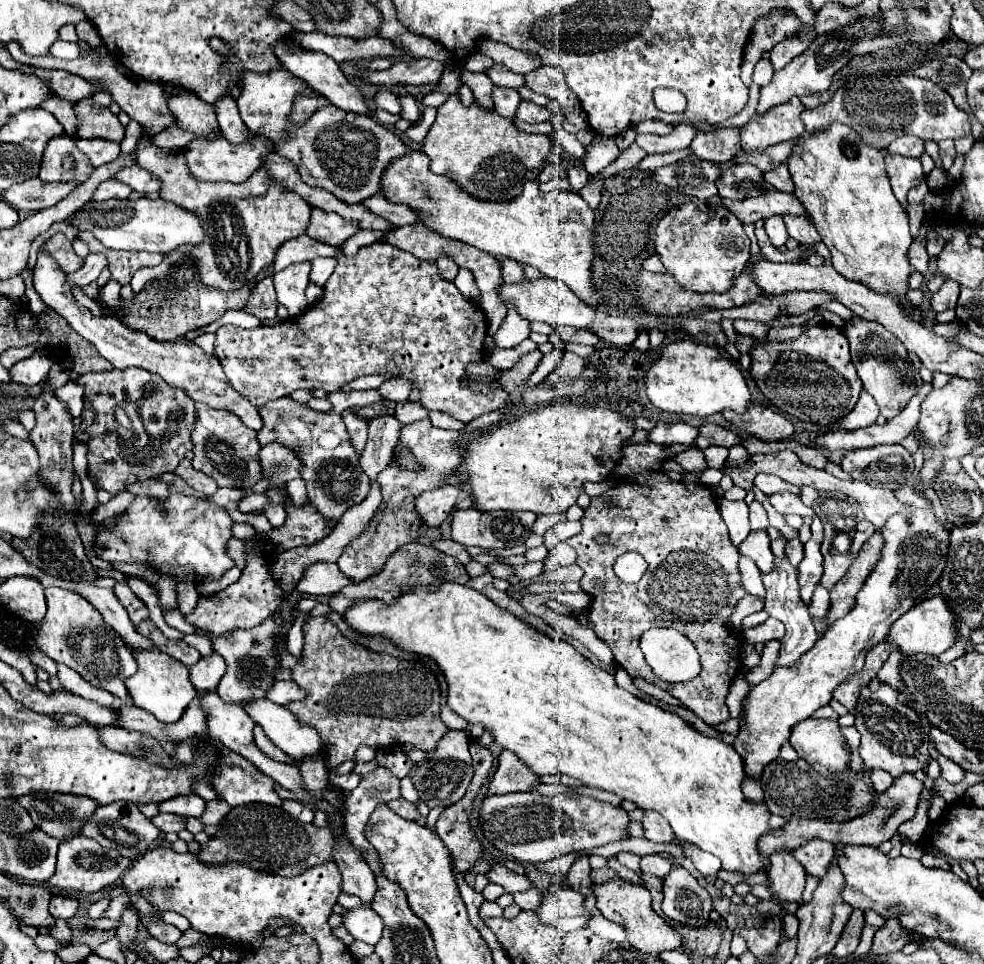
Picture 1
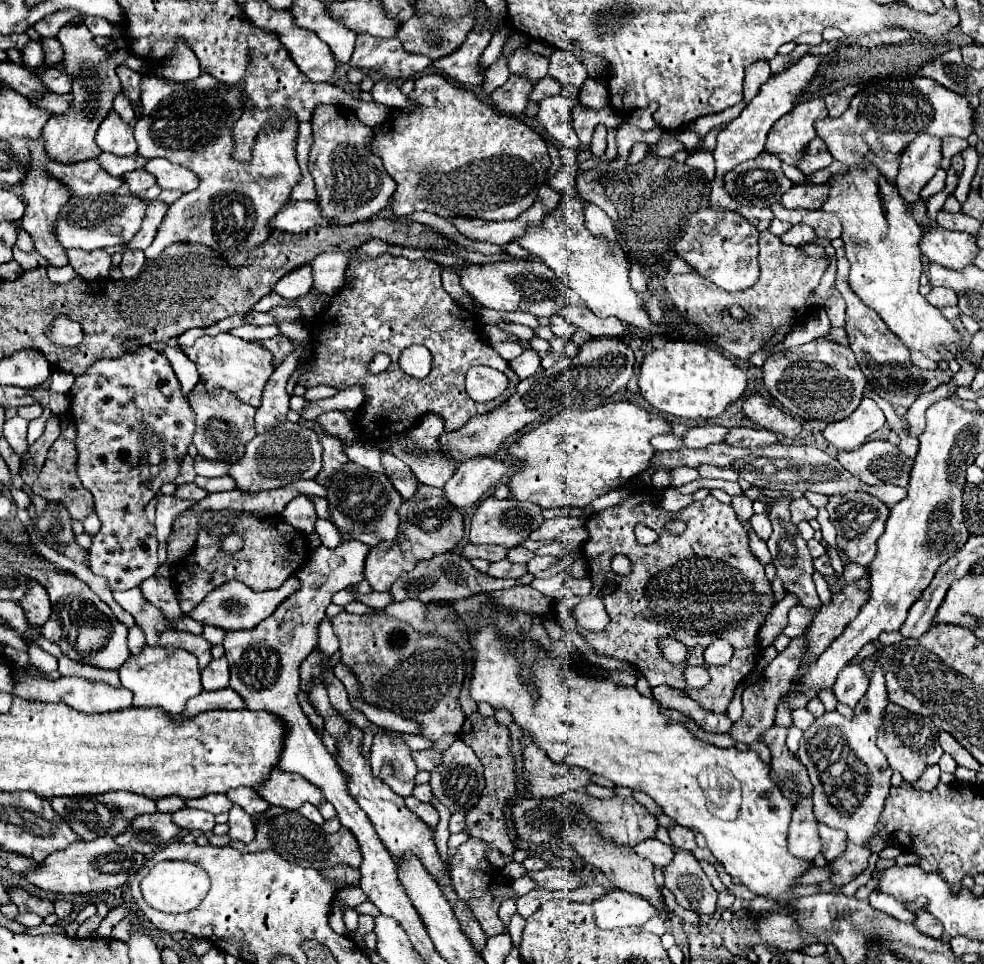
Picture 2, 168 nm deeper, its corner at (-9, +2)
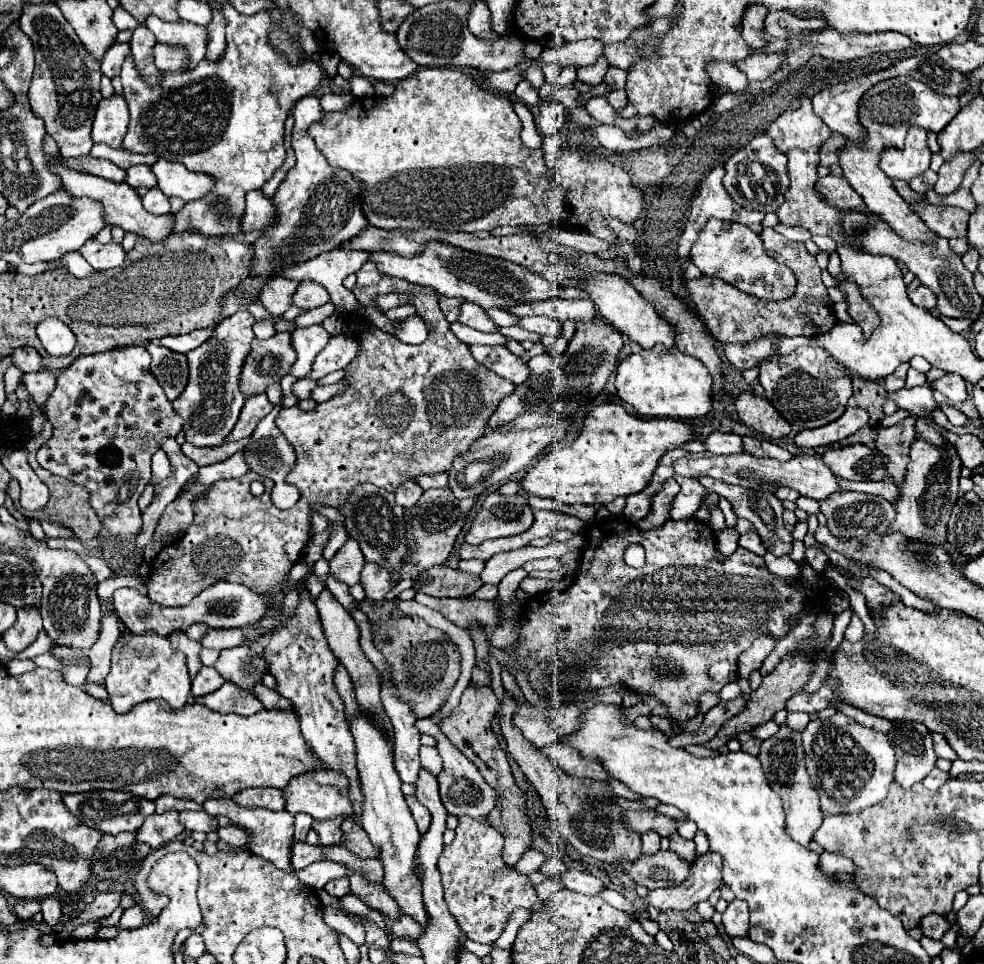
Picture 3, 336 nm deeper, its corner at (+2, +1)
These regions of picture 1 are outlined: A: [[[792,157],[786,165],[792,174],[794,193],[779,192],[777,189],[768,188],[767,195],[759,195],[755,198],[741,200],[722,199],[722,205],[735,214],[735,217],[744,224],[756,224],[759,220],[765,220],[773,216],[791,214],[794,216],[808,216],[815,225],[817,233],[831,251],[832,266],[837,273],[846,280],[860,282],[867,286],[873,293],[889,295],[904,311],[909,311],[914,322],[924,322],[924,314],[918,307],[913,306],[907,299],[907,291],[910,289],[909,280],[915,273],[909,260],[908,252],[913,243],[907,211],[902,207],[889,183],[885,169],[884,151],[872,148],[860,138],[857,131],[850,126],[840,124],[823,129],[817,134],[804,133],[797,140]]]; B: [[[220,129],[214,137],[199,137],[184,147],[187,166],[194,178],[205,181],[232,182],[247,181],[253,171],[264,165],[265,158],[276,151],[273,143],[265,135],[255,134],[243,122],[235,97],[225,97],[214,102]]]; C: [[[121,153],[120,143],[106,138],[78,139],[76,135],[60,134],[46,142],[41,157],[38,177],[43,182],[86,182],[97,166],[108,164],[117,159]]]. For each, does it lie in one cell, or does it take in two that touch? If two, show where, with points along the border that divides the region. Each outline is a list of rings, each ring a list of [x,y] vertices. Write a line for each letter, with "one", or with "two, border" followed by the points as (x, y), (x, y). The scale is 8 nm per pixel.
A: two, border (794, 193), (800, 204), (807, 215)
B: two, border (219, 130), (232, 142), (240, 142), (249, 131)
C: two, border (78, 139), (76, 146), (85, 154), (94, 167)

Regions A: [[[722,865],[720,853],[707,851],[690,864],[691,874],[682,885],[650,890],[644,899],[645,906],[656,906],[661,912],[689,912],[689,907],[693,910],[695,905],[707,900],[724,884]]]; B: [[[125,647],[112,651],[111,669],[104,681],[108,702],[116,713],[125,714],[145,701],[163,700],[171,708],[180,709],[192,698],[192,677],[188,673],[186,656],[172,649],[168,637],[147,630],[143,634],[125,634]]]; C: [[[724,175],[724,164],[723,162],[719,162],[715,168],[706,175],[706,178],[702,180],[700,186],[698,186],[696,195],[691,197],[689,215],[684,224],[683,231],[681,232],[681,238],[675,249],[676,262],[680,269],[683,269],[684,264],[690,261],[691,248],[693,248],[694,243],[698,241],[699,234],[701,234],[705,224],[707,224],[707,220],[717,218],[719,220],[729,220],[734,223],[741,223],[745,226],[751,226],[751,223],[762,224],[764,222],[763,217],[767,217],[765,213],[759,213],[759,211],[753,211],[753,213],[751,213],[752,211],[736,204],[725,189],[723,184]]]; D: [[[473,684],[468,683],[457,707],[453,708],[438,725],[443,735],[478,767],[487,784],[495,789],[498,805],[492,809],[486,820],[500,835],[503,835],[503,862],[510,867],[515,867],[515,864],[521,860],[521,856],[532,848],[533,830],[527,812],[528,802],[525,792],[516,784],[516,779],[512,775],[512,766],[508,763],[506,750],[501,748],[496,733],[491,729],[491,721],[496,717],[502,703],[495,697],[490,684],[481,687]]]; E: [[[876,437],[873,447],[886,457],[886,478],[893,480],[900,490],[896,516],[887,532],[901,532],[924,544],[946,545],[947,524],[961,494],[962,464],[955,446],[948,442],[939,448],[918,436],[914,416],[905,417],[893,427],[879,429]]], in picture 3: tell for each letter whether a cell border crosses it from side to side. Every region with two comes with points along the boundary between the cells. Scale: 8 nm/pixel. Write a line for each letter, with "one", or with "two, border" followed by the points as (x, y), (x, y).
A: one
B: one
C: one
D: one
E: two, border (917, 435), (910, 444), (904, 480), (899, 486)

